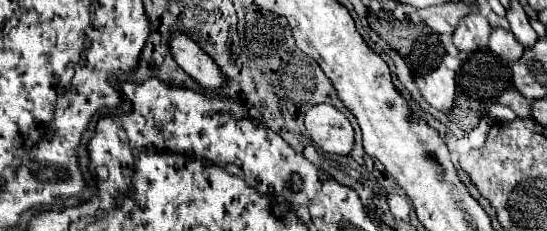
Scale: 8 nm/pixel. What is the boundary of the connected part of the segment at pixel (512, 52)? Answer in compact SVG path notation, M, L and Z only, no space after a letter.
M501 27L493 29L491 33L491 43L489 43L489 49L501 57L503 61L507 63L515 63L521 55L523 55L523 45L515 39L515 35L511 31L505 31Z

